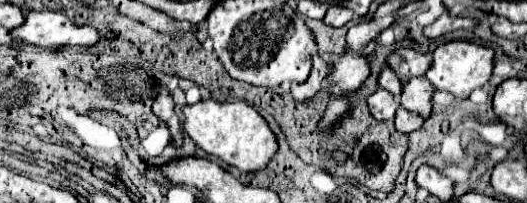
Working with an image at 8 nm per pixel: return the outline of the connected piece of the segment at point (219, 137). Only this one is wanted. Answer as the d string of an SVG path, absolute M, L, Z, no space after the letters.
M214 99L198 101L194 105L184 105L184 133L202 147L208 155L226 161L240 171L260 171L276 153L276 135L270 131L268 123L258 115L258 111L244 101L218 103Z

